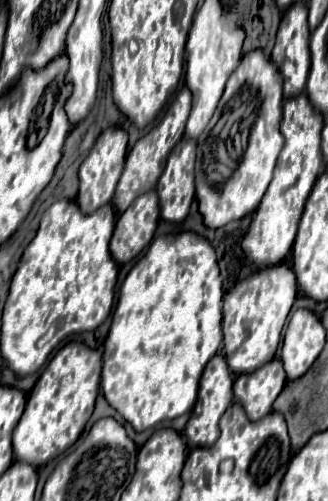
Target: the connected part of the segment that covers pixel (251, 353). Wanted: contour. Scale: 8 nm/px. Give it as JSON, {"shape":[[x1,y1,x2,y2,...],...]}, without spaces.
{"shape":[[287,263,257,269,255,273,251,273,225,293,223,353,233,373,249,373,249,369,257,369,257,365,265,365,265,361,273,359,281,339,281,329,285,325,285,319,289,315,295,297,297,297,297,279]]}

